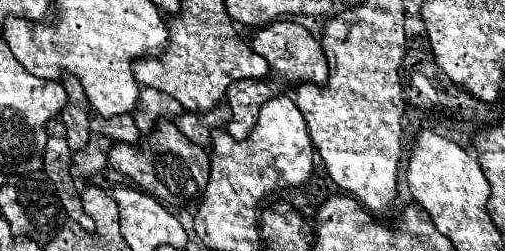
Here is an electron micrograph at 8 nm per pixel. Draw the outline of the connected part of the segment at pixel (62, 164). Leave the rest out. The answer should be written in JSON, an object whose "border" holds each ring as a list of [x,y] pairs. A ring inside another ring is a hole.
{"border":[[[48,120],[46,122],[48,130],[48,146],[46,146],[46,156],[44,156],[44,172],[50,176],[50,180],[58,188],[58,196],[68,212],[70,218],[74,218],[88,234],[94,234],[94,220],[84,214],[82,210],[82,200],[80,194],[74,186],[74,180],[70,176],[70,166],[72,166],[72,156],[70,148],[66,144],[66,128],[60,120]]]}

